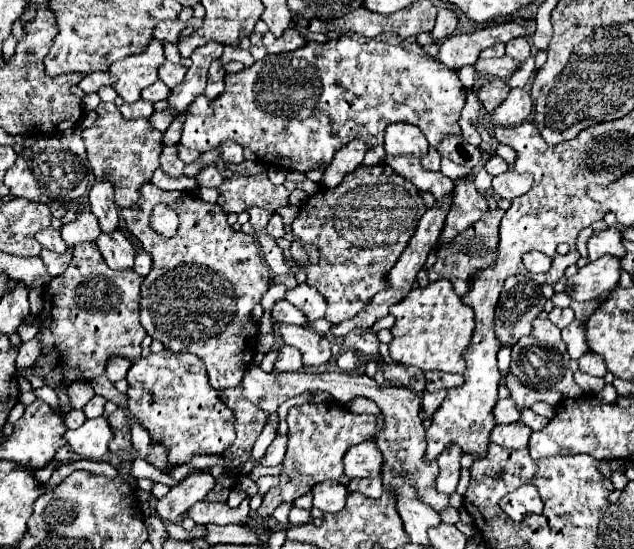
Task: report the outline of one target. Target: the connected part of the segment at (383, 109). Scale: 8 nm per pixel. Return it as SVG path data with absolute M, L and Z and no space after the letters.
M348 32L324 44L308 42L306 46L282 56L268 54L242 72L226 74L224 84L226 92L220 98L208 100L206 96L198 96L198 100L190 104L182 124L182 146L198 152L210 152L218 144L234 140L242 148L250 148L258 160L268 166L306 174L330 164L336 150L354 138L364 140L370 148L382 144L384 130L392 122L416 124L428 138L430 146L438 146L446 136L462 134L458 118L466 104L466 90L460 84L458 74L424 54L414 38L402 40L392 32L376 38L364 38Z

